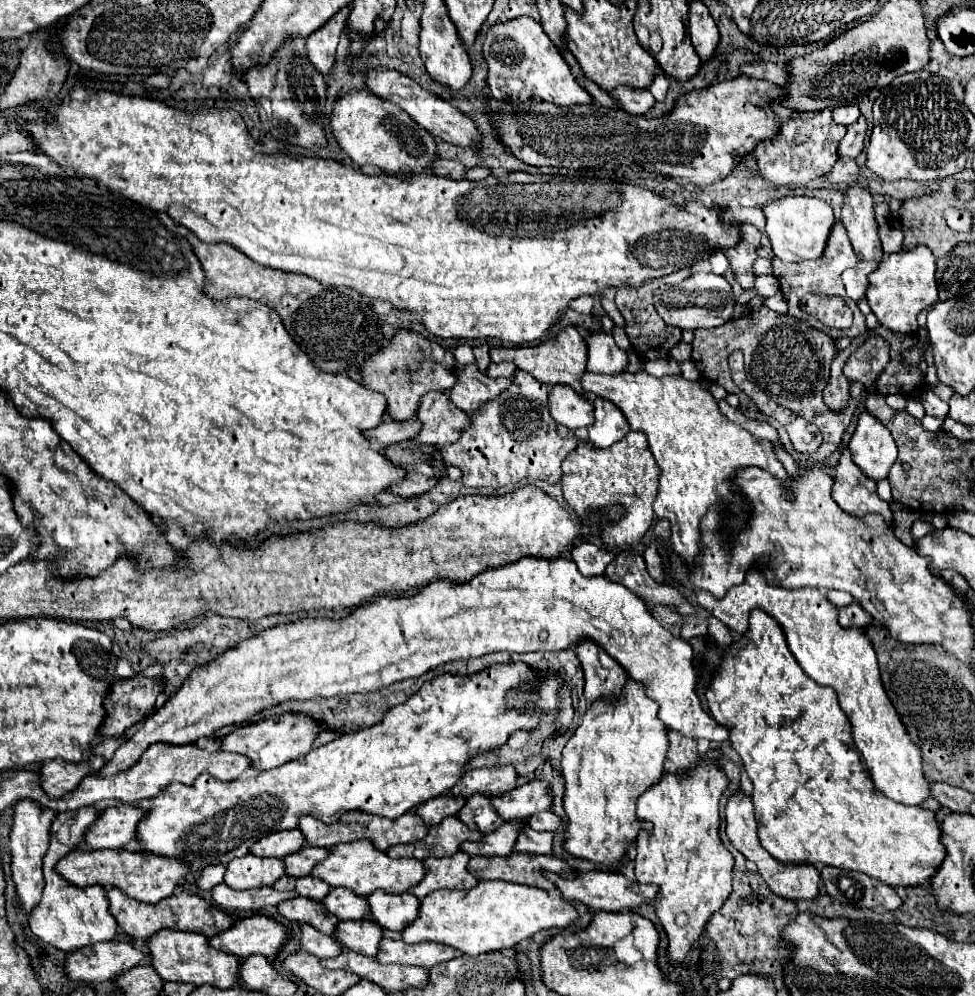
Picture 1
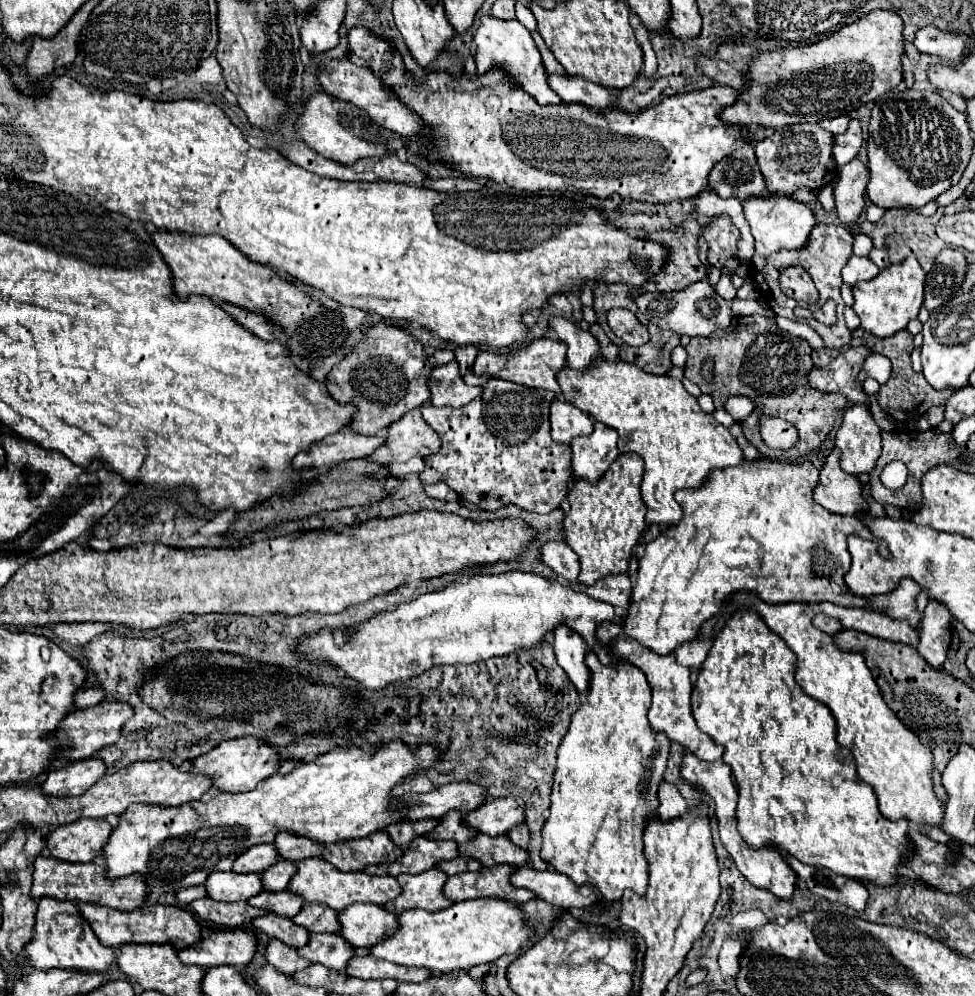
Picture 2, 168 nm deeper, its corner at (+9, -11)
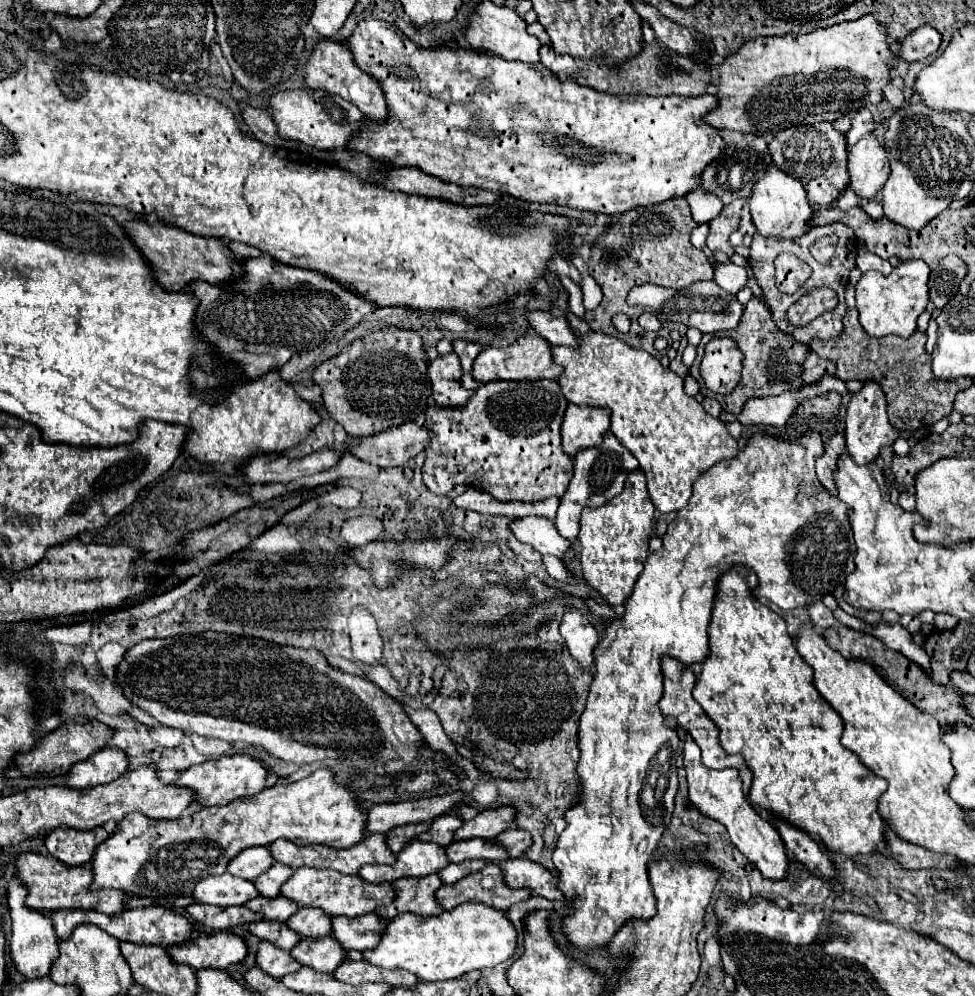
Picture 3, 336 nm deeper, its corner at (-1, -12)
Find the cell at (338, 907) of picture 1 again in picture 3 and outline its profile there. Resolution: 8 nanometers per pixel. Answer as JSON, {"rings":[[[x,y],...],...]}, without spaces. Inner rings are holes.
{"rings":[[[299,907],[289,919],[287,925],[301,937],[327,937],[331,927],[329,927],[331,919],[317,909],[307,909],[307,907]]]}

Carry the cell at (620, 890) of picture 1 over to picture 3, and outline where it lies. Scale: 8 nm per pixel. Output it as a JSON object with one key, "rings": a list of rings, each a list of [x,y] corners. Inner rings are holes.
{"rings":[[[517,857],[517,859],[505,859],[505,861],[493,861],[501,867],[503,879],[511,889],[531,889],[533,895],[541,895],[549,901],[565,901],[563,893],[557,889],[557,879],[539,863]]]}

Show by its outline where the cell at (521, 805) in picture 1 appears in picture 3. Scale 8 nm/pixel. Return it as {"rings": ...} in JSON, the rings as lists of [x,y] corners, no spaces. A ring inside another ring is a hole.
{"rings":[[[495,807],[495,809],[485,809],[481,813],[477,813],[477,817],[473,817],[471,821],[465,821],[461,829],[455,831],[455,839],[457,841],[465,841],[465,839],[495,839],[499,833],[503,833],[505,829],[511,827],[515,819],[515,811],[513,807]]]}

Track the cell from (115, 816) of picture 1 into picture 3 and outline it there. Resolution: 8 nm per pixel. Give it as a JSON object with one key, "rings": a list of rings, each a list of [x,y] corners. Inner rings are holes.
{"rings":[[[59,827],[45,837],[45,847],[49,855],[67,865],[83,865],[89,863],[97,843],[107,839],[109,835],[97,827],[93,831],[77,831],[71,827]]]}

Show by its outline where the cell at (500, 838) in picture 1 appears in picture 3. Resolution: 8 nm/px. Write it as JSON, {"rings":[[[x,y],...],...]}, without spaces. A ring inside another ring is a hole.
{"rings":[[[463,861],[463,863],[449,863],[447,867],[439,869],[437,875],[443,883],[451,885],[451,883],[457,883],[459,879],[467,877],[469,873],[475,873],[475,871],[481,871],[485,867],[485,861]]]}

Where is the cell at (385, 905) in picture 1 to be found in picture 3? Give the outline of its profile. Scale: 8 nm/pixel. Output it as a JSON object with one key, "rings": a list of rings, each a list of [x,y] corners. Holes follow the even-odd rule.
{"rings":[[[377,913],[359,915],[357,919],[333,917],[331,925],[333,937],[341,943],[341,947],[345,947],[345,951],[365,951],[375,947],[381,941],[381,933],[385,931],[385,921]]]}

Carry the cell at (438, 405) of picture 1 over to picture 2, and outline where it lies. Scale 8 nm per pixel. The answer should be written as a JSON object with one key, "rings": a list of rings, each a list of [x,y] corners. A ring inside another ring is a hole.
{"rings":[[[409,410],[391,430],[387,430],[387,442],[369,460],[379,464],[407,462],[415,456],[427,458],[441,448],[439,434],[421,418],[421,410]]]}

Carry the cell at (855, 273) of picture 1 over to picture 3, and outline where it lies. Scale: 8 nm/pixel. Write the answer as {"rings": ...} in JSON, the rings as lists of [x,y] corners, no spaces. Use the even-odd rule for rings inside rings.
{"rings":[[[865,247],[859,249],[859,253],[857,253],[857,267],[859,267],[863,273],[875,269],[875,271],[881,271],[881,273],[889,275],[889,273],[893,271],[893,267],[889,265],[889,261],[885,261],[885,259],[873,255],[873,253],[869,253]]]}

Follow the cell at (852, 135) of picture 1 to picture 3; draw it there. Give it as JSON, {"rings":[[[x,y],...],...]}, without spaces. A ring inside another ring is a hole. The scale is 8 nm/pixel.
{"rings":[[[863,107],[851,119],[851,129],[847,133],[847,145],[853,147],[853,143],[857,143],[857,139],[861,139],[861,135],[867,135],[871,131],[873,131],[873,115],[867,107]]]}

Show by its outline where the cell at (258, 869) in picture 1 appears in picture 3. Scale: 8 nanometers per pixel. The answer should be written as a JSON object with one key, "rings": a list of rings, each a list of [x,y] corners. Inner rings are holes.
{"rings":[[[231,873],[209,875],[201,879],[193,889],[193,897],[197,903],[209,903],[217,907],[243,905],[249,899],[255,899],[257,895],[259,893],[251,881],[239,879]]]}

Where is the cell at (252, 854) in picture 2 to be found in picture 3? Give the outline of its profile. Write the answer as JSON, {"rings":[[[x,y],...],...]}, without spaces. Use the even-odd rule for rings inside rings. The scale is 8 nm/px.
{"rings":[[[249,847],[247,851],[241,851],[233,861],[229,863],[229,873],[241,879],[255,879],[257,875],[265,873],[273,865],[273,857],[269,855],[267,847]]]}

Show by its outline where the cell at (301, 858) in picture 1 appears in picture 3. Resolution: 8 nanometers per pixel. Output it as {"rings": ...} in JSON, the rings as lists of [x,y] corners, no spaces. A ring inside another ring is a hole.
{"rings":[[[273,863],[273,867],[269,871],[265,871],[263,875],[259,875],[253,883],[255,883],[255,889],[259,891],[259,895],[263,897],[277,897],[279,891],[281,891],[281,885],[289,879],[289,875],[293,873],[291,867],[281,867],[281,863]]]}

